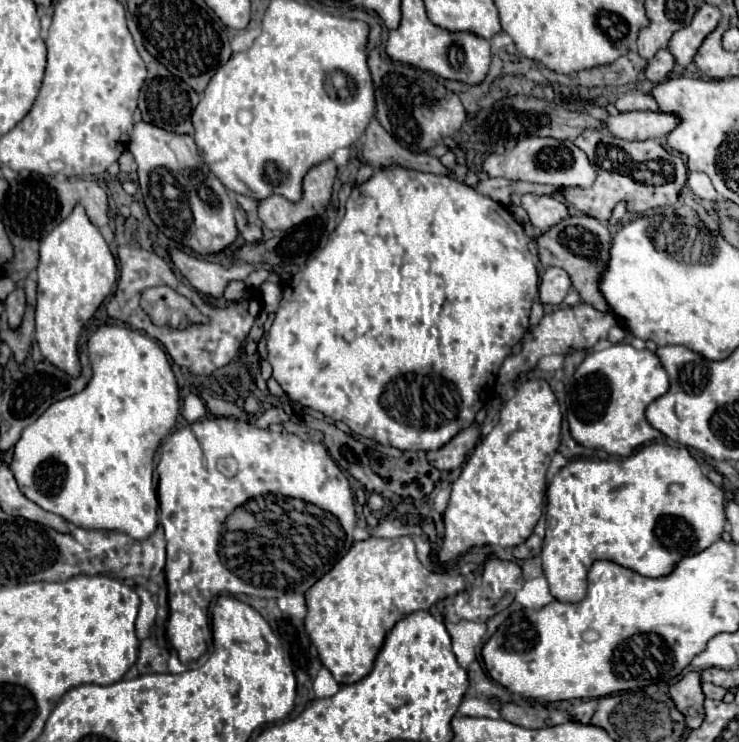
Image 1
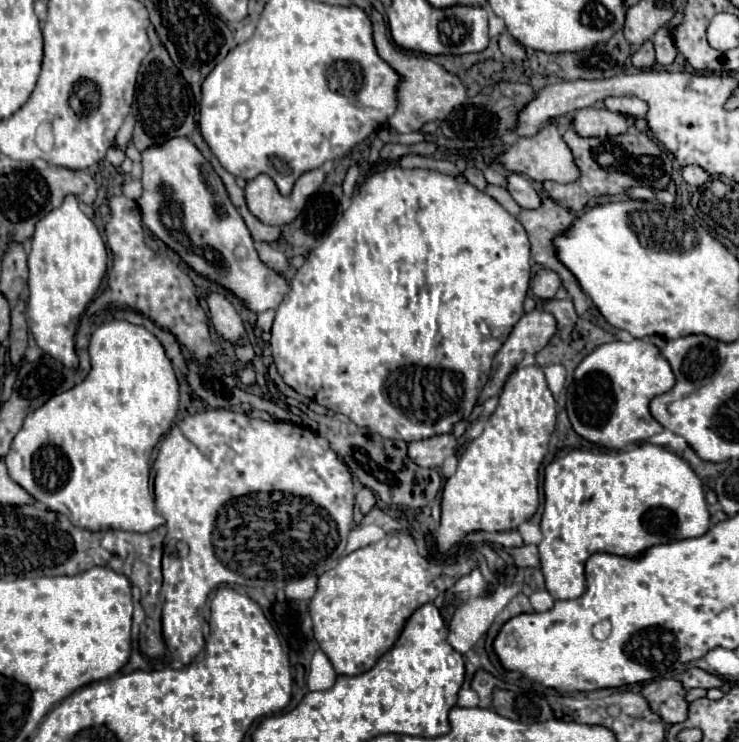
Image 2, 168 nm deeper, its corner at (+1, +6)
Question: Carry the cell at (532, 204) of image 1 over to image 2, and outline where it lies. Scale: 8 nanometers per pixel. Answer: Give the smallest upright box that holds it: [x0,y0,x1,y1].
[507,173,541,209]

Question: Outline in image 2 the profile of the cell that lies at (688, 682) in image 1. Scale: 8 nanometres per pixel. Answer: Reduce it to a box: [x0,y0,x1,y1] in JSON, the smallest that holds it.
[641,679,689,723]

